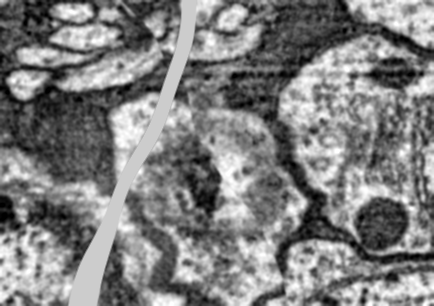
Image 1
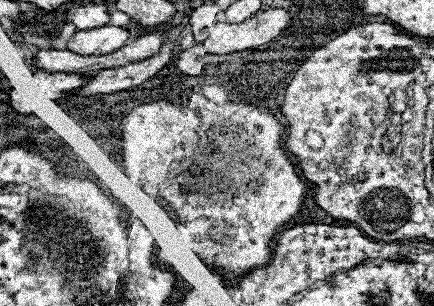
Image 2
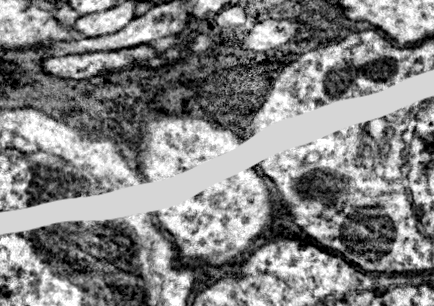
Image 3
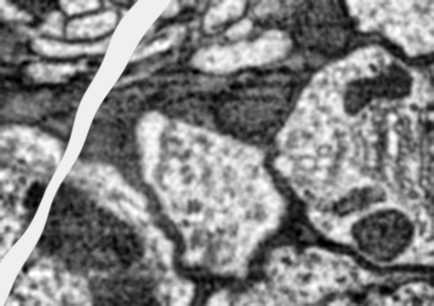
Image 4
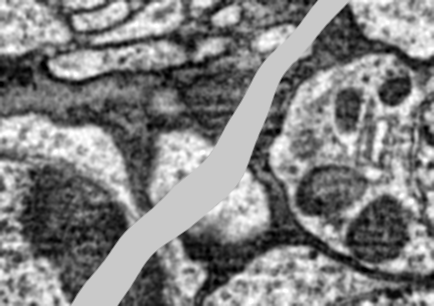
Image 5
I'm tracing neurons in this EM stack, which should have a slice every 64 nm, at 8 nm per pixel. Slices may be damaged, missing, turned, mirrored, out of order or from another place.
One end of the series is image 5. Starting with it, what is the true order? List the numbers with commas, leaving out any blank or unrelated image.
5, 3, 4, 2, 1

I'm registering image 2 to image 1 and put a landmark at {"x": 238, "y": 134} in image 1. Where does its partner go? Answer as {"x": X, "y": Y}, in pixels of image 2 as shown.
{"x": 251, "y": 121}

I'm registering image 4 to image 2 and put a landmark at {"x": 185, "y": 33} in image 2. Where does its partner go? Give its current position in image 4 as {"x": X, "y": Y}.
{"x": 195, "y": 28}

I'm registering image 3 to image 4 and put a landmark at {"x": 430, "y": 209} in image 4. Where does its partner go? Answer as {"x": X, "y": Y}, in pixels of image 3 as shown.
{"x": 413, "y": 208}

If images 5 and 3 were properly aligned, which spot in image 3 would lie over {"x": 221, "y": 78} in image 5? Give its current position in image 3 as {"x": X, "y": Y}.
{"x": 228, "y": 75}

